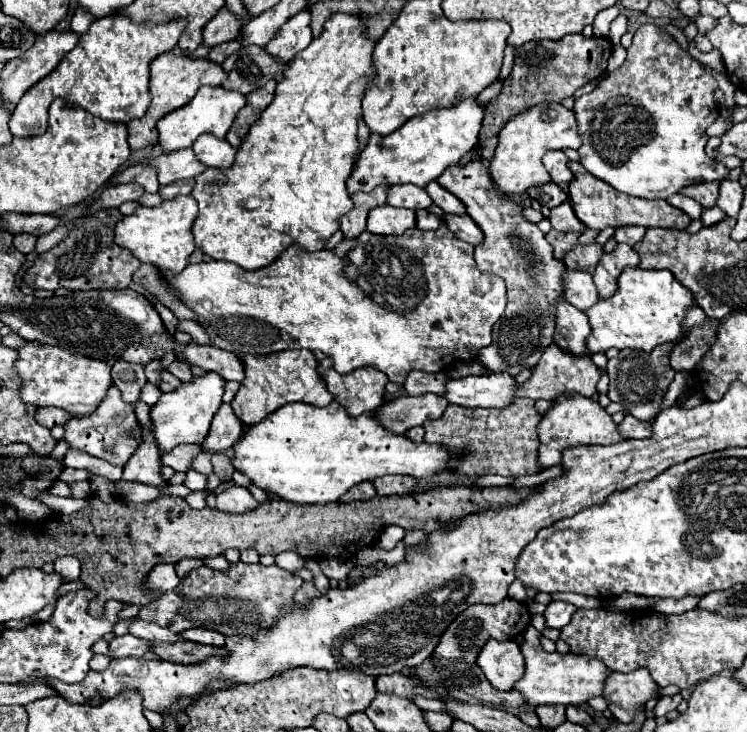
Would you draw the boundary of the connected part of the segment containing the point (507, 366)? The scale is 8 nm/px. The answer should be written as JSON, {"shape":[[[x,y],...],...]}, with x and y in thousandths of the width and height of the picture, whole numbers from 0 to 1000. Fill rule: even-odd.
{"shape":[[[635,217],[627,225],[608,225],[600,228],[589,242],[586,250],[600,258],[602,264],[608,264],[627,286],[627,294],[640,305],[640,310],[648,316],[651,329],[645,335],[640,335],[640,340],[635,343],[635,354],[637,362],[645,373],[661,373],[667,378],[675,381],[677,392],[680,392],[680,417],[675,430],[664,439],[661,452],[659,452],[659,469],[653,474],[645,474],[640,480],[640,493],[645,496],[645,501],[656,510],[683,510],[685,515],[691,515],[699,504],[712,504],[726,480],[742,466],[742,411],[752,403],[752,367],[755,359],[742,354],[739,348],[739,335],[728,327],[728,318],[710,302],[704,302],[699,296],[699,283],[688,275],[680,275],[680,269],[672,269],[659,247],[656,247],[656,236],[653,228],[645,223],[645,217]]]}

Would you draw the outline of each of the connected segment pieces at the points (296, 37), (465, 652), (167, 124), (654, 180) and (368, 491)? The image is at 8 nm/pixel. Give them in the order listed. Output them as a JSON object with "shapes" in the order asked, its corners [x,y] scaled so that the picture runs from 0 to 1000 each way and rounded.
{"shapes":[[[[407,12],[394,23],[388,23],[383,34],[378,34],[369,42],[367,53],[356,61],[356,70],[372,78],[372,83],[391,83],[404,67],[415,61],[415,56],[418,56],[415,18],[412,12]]],[[[677,816],[675,821],[669,821],[664,827],[645,827],[645,824],[629,827],[597,859],[597,865],[592,867],[592,873],[586,878],[586,887],[581,887],[581,898],[586,900],[586,908],[597,908],[605,900],[621,900],[621,903],[635,906],[645,881],[656,870],[672,873],[672,876],[691,873],[710,854],[710,846],[712,846],[712,840],[710,840],[704,824],[696,824],[683,816]]],[[[270,119],[252,143],[230,152],[228,157],[220,157],[212,165],[212,195],[209,198],[220,209],[230,209],[230,206],[238,206],[238,204],[257,201],[262,187],[270,184],[270,182],[284,182],[292,190],[300,190],[303,182],[311,173],[311,165],[313,165],[316,154],[327,143],[329,143],[327,130],[321,130],[316,124],[303,124],[297,119]]],[[[870,31],[859,34],[849,45],[849,56],[841,64],[841,78],[833,92],[814,100],[793,127],[779,130],[768,141],[774,184],[779,190],[774,204],[779,228],[819,253],[825,261],[862,272],[894,272],[913,255],[969,245],[975,231],[942,209],[942,198],[948,195],[945,176],[964,157],[964,146],[953,133],[959,119],[959,108],[894,45],[886,45]]],[[[485,657],[485,660],[474,663],[469,671],[463,671],[463,673],[455,679],[455,684],[461,684],[461,687],[466,687],[466,684],[493,684],[493,682],[498,682],[501,676],[503,676],[501,663],[498,663],[495,657]]]]}

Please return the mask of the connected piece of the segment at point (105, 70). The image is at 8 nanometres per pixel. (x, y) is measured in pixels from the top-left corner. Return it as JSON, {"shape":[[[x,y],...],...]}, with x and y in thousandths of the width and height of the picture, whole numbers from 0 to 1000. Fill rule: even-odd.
{"shape":[[[145,20],[129,26],[115,45],[107,48],[102,64],[86,75],[78,92],[27,135],[13,160],[13,179],[19,187],[43,187],[64,176],[64,146],[70,133],[91,135],[94,141],[120,152],[139,165],[171,168],[190,160],[201,143],[198,127],[198,89],[206,78],[236,64],[238,51],[249,37],[246,26],[222,29],[214,34],[179,31],[166,20]]]}

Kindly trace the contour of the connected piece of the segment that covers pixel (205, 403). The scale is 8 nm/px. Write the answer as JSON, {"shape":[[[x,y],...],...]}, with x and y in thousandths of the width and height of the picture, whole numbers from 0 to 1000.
{"shape":[[[281,507],[268,515],[260,515],[257,520],[241,523],[241,529],[236,534],[217,537],[209,556],[203,556],[203,561],[201,561],[203,575],[206,575],[206,597],[212,602],[214,619],[222,619],[241,605],[265,605],[268,608],[276,600],[284,570],[292,561],[292,556],[297,553],[300,523],[303,520],[292,510]]]}

